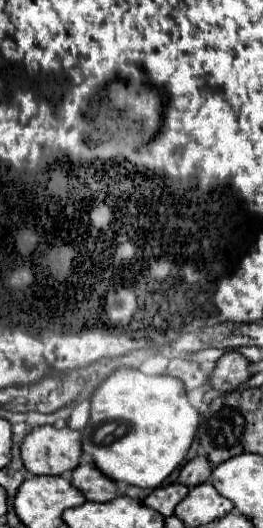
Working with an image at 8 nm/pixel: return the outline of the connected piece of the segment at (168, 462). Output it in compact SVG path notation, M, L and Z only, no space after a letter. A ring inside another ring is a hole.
M118 369L90 395L90 421L82 431L82 451L92 457L92 463L112 481L136 487L156 489L180 465L192 439L196 437L200 415L188 403L186 389L180 379L168 375L144 375L138 369Z

